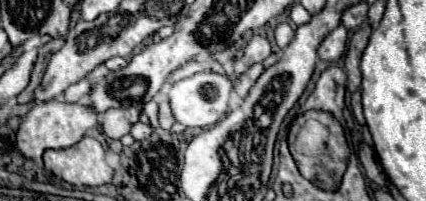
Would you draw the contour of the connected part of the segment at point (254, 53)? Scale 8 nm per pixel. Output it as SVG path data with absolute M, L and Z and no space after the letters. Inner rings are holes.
M253 35L247 41L247 47L243 49L243 57L235 61L235 73L241 75L241 71L245 71L245 67L251 67L253 63L261 63L269 53L271 53L271 43L267 41L267 37Z

